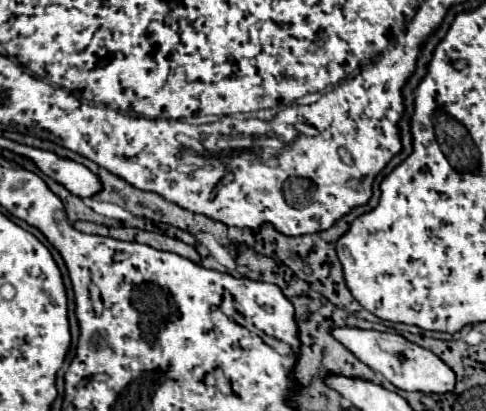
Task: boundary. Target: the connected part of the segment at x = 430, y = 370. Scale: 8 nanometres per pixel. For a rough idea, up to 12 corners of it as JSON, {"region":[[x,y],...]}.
{"region":[[333,329],[397,389],[449,393],[455,373],[399,333]]}

